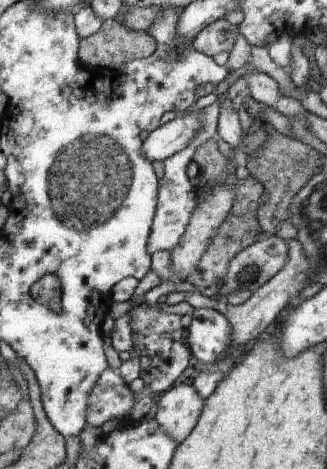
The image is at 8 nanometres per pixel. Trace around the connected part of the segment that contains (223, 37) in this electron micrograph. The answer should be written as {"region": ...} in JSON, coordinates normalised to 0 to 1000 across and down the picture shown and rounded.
{"region":[[[667,41],[618,62],[590,94],[615,113],[654,124],[673,111],[703,111],[722,98],[734,72],[725,53],[691,41]]]}

